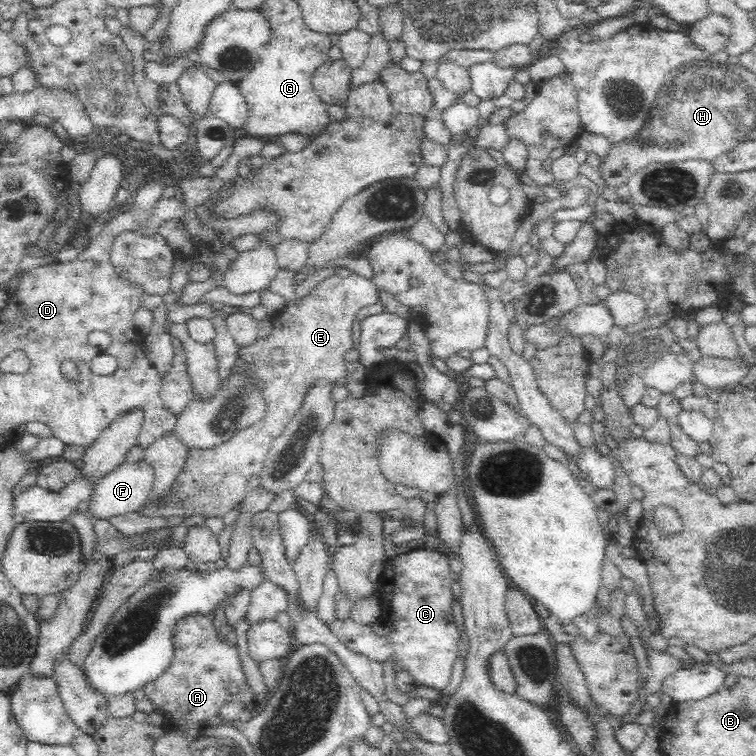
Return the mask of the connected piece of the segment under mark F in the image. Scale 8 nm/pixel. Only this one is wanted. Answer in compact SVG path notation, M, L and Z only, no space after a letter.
M140 460L138 462L120 464L118 468L115 468L107 474L97 480L94 488L92 488L92 494L88 496L88 510L84 512L86 519L90 522L96 522L98 520L107 521L108 518L114 518L114 516L122 516L129 512L138 512L142 508L148 493L152 490L153 472L150 465Z

